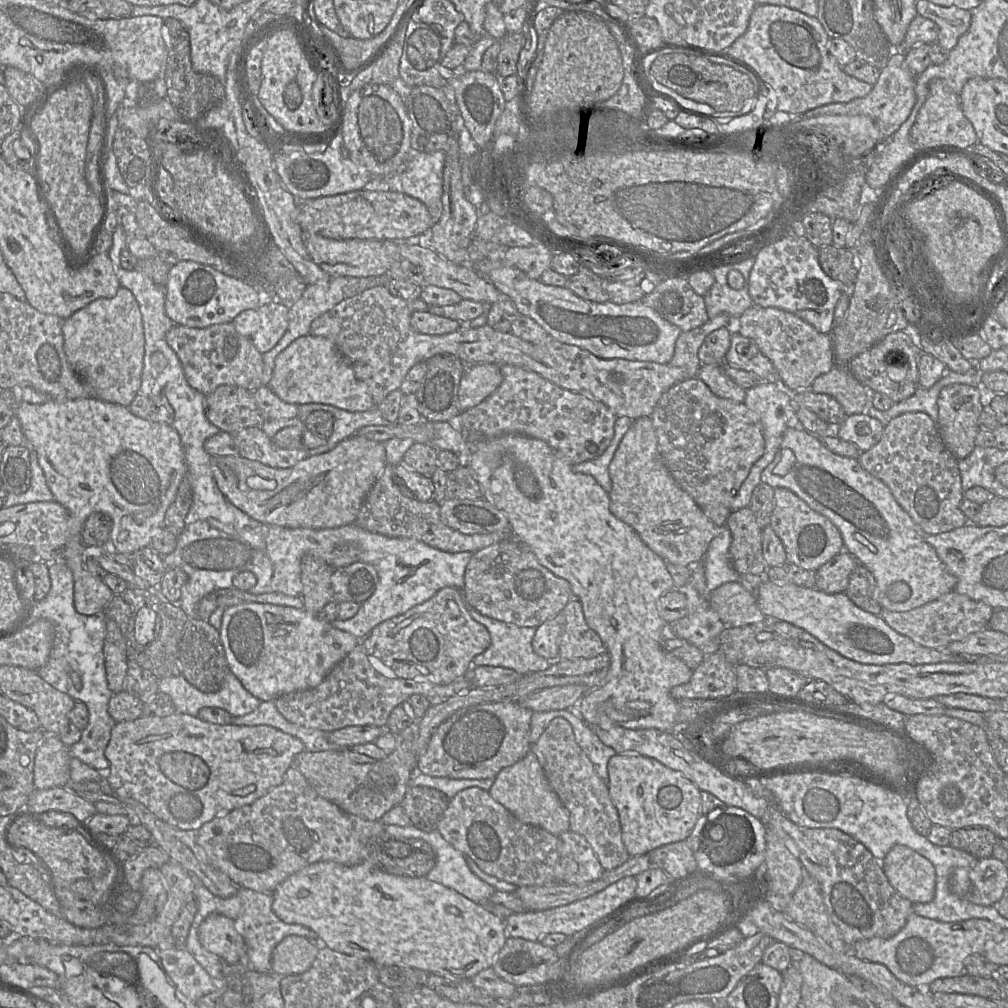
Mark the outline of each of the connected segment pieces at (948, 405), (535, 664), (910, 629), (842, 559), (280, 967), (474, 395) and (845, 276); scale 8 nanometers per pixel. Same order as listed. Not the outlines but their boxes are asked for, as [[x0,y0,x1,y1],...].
[[937,384,984,461],[469,607,552,675],[880,590,993,649],[815,550,857,594],[272,936,320,977],[458,363,501,412],[818,245,857,285]]

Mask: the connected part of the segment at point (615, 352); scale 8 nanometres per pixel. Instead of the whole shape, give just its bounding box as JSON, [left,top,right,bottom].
[472,257,682,364]

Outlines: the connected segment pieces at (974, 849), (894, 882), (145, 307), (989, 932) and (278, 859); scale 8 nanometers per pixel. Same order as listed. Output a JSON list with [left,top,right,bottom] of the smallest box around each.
[[949,827,998,860],[882,845,935,904],[107,225,471,641],[849,913,1002,990],[196,765,383,892]]

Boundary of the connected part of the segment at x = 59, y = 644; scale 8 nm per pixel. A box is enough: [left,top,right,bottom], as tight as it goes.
[30,560,117,779]

